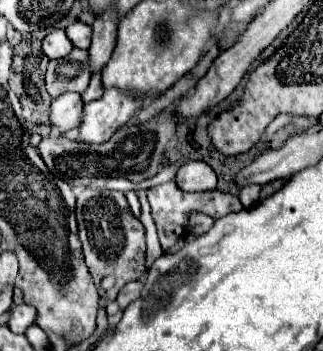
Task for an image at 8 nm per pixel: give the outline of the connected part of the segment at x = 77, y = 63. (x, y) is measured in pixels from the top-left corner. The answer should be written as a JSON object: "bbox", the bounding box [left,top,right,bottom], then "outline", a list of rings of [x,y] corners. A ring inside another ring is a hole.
{"bbox":[46,49,90,97],"outline":[[[72,49],[70,55],[54,59],[48,63],[46,71],[46,89],[52,97],[58,97],[68,91],[84,93],[90,83],[90,59],[86,49]]]}

